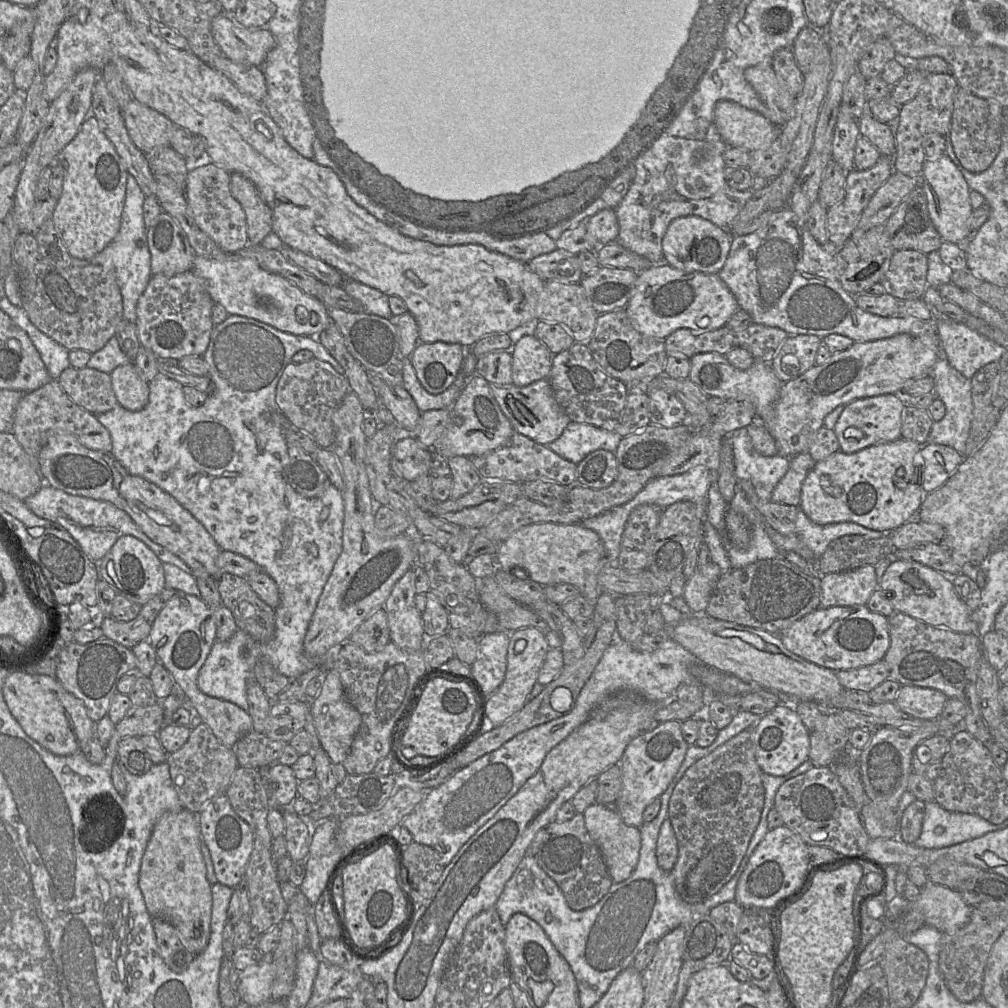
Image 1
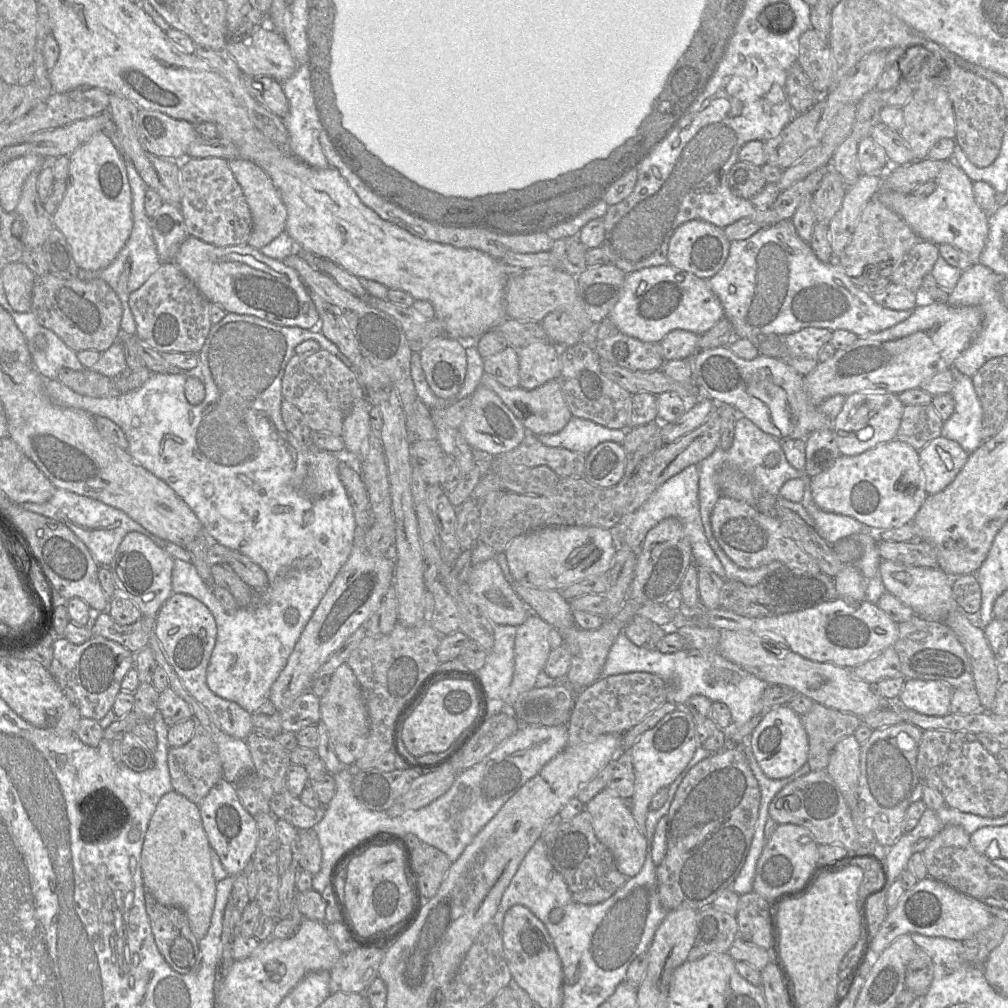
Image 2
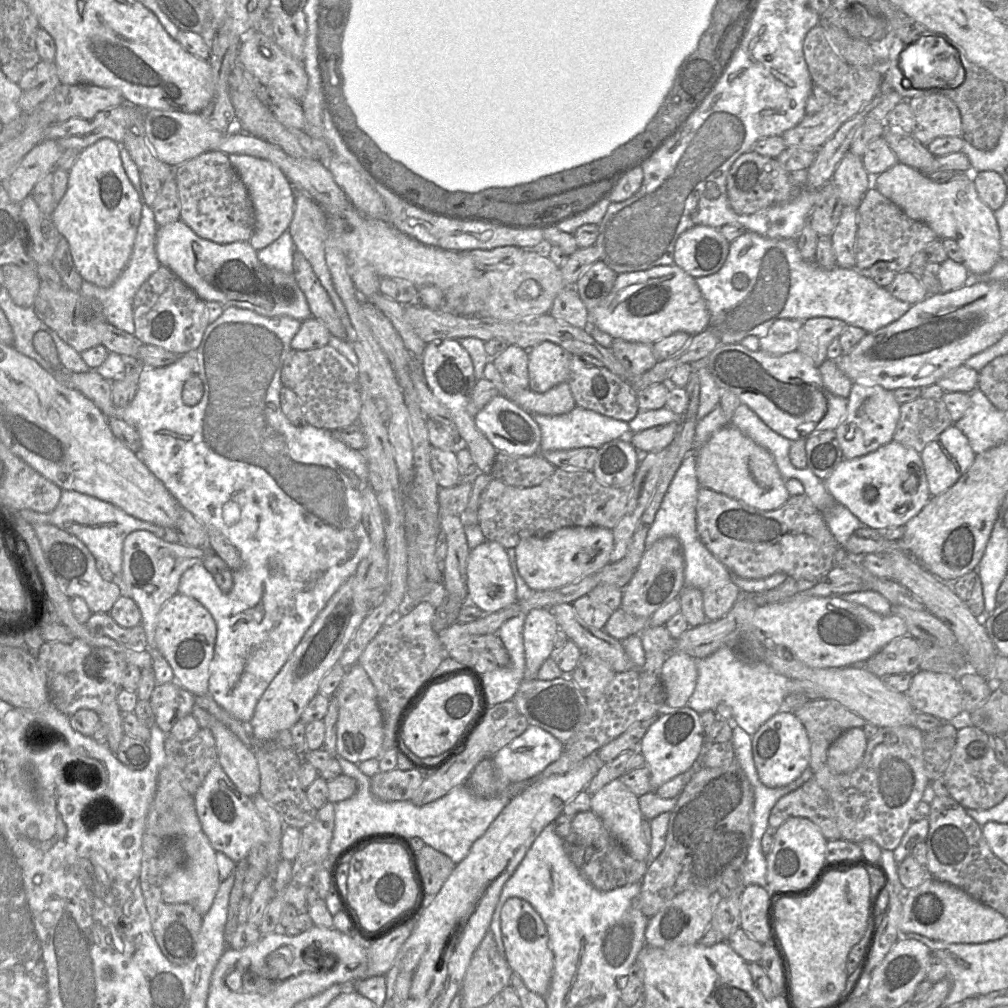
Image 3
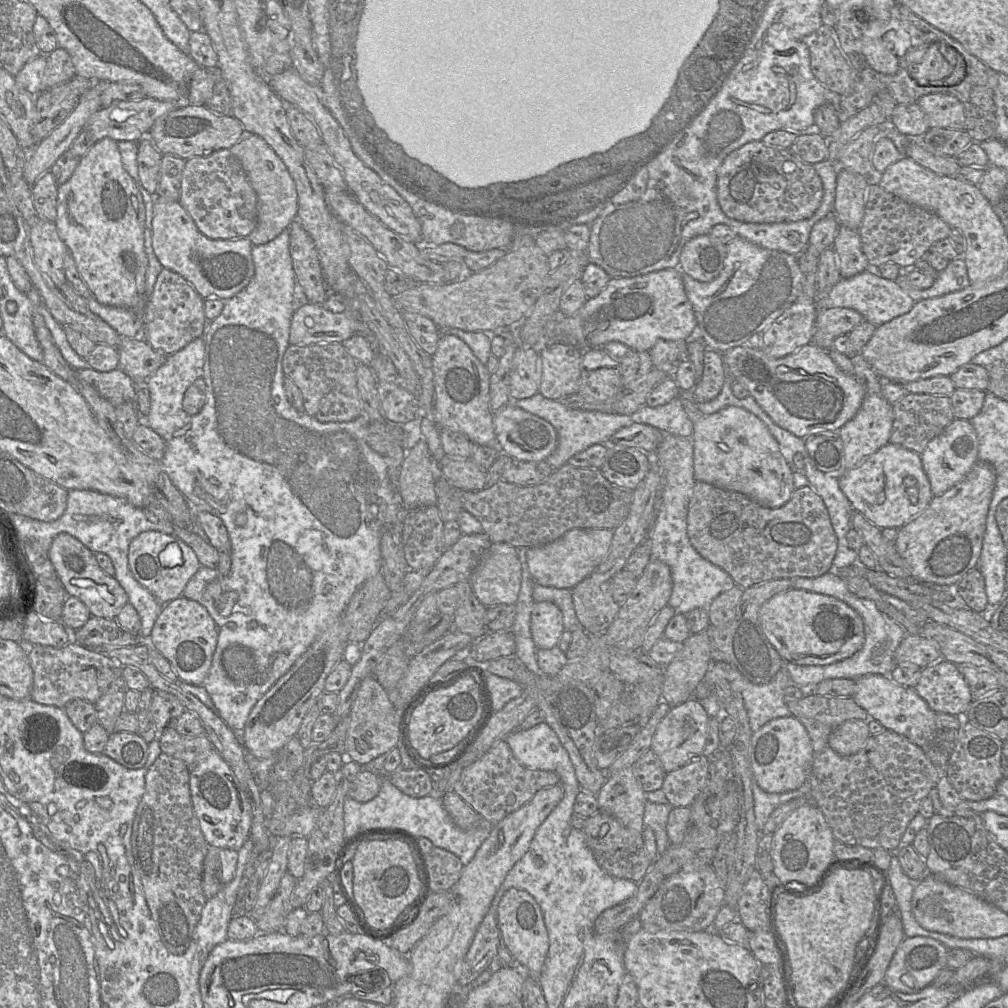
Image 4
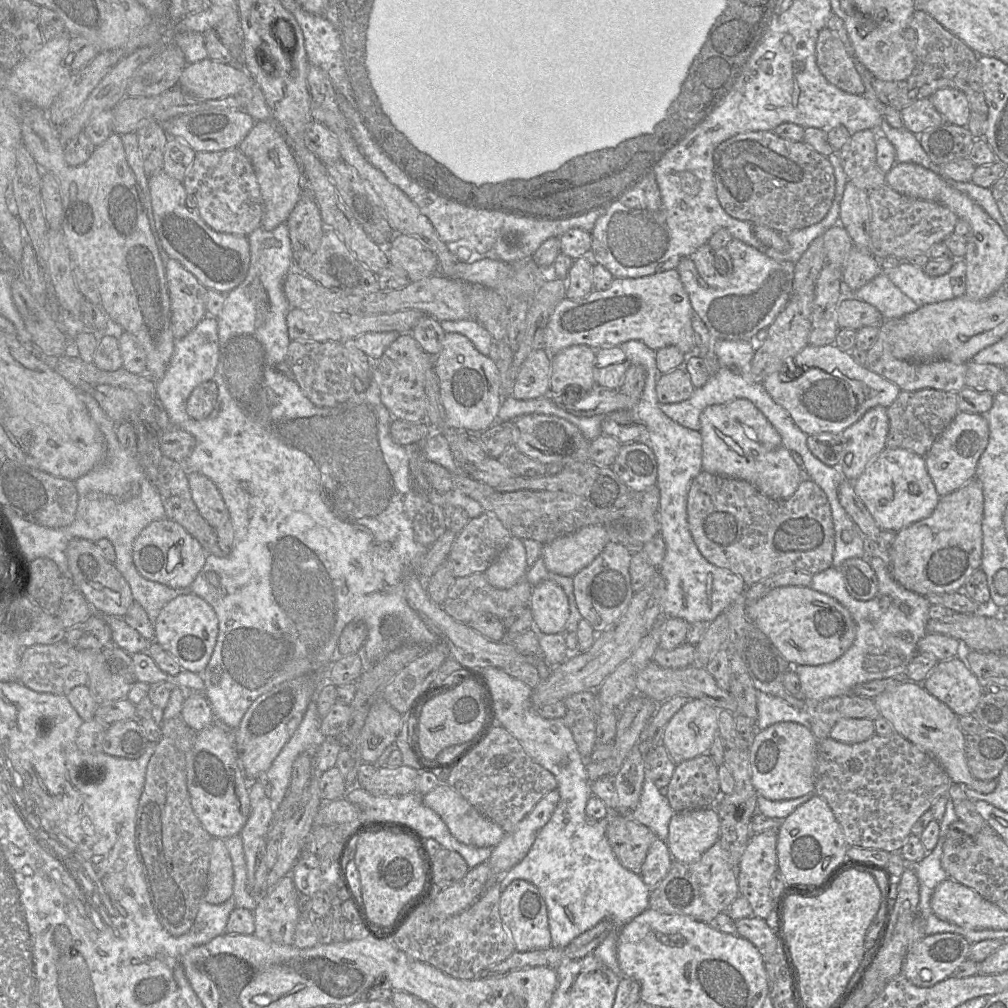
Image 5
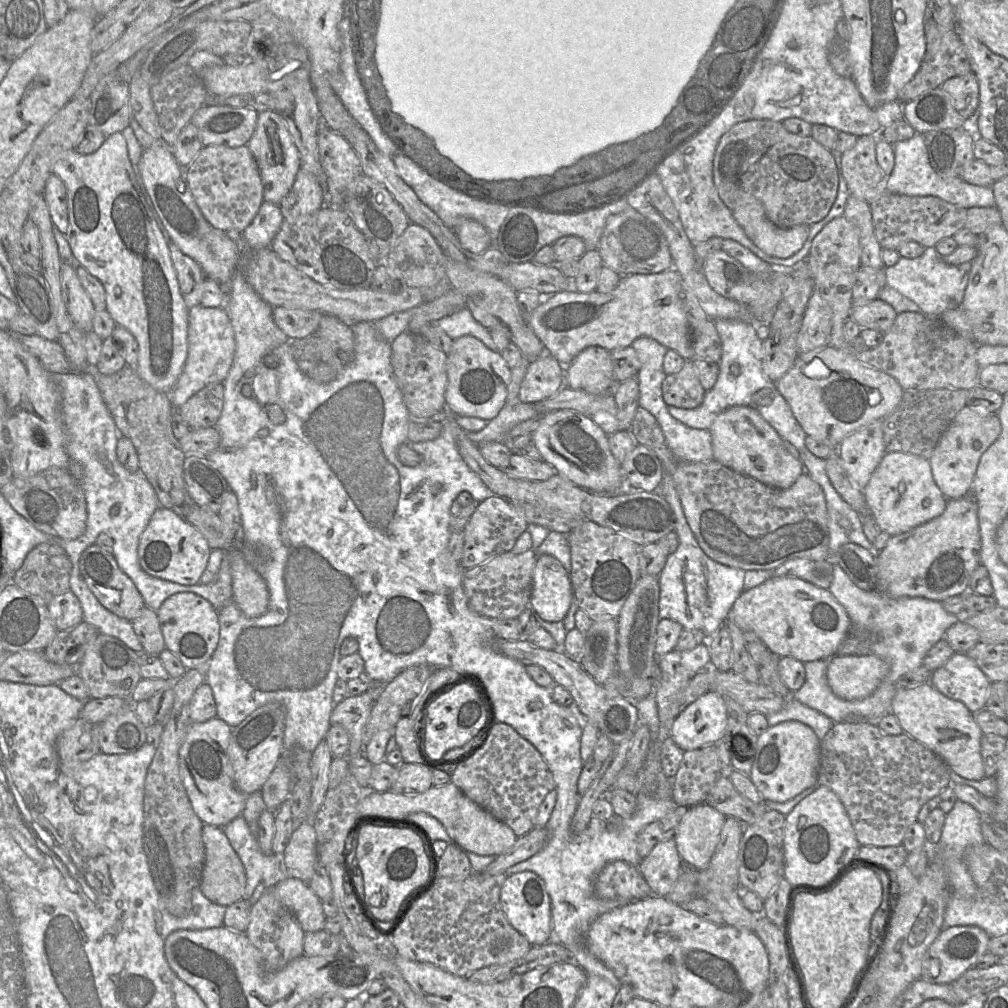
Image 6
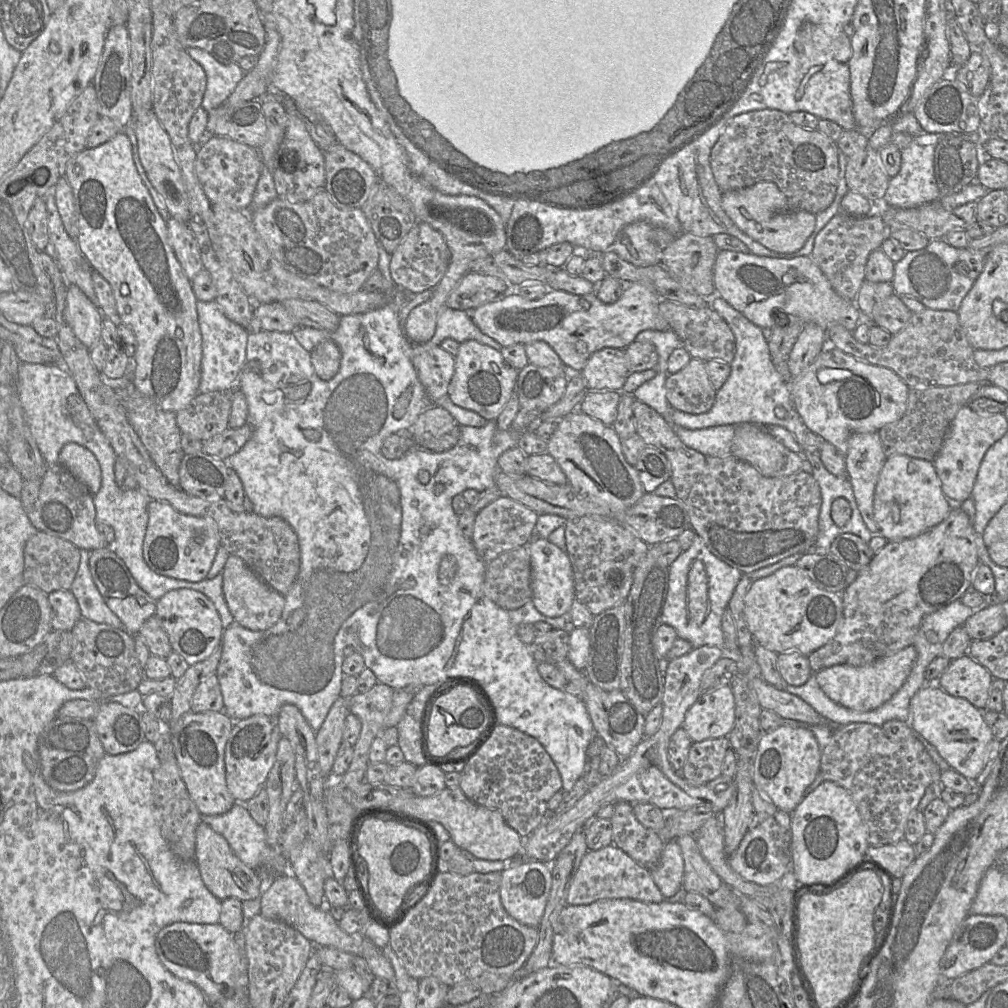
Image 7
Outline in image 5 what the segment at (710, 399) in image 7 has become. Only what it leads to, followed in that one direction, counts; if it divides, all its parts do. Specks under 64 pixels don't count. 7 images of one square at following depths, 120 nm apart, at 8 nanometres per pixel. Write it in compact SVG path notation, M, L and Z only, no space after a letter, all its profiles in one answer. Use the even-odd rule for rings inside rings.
M678 367L658 377L656 393L662 404L679 403L687 400L695 387L690 375L683 367Z

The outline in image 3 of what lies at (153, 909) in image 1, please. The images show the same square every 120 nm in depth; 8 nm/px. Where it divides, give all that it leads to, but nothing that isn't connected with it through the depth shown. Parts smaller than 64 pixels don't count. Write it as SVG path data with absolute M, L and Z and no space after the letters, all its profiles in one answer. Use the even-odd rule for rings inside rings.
M194 796L177 798L171 807L163 813L154 826L154 835L162 839L178 840L185 852L184 864L172 872L162 884L162 898L168 904L187 903L203 917L211 908L220 886L216 851L204 833L198 818Z

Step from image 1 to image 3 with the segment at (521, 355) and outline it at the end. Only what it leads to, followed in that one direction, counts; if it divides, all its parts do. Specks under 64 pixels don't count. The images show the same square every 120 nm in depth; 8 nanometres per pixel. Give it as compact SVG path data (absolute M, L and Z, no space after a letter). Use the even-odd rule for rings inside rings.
M544 341L528 350L529 389L543 393L562 382L570 374L571 355L561 346Z

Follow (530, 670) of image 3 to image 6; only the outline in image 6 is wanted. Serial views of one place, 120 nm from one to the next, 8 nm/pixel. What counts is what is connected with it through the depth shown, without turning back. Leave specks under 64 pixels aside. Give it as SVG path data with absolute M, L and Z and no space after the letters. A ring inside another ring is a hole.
M551 555L537 557L530 605L534 613L547 622L563 621L573 596L569 572Z

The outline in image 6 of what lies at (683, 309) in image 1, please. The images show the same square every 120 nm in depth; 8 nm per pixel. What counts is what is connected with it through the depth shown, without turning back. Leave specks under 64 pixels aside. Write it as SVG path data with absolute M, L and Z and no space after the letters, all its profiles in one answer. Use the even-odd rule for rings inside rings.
M674 269L657 274L635 274L621 276L614 290L609 293L599 293L596 290L582 293L574 289L567 289L548 297L533 312L525 317L534 334L563 367L586 347L599 346L609 351L626 348L639 337L653 338L668 349L676 351L686 361L693 360L693 349L690 340L690 324L685 316L679 299L681 277Z

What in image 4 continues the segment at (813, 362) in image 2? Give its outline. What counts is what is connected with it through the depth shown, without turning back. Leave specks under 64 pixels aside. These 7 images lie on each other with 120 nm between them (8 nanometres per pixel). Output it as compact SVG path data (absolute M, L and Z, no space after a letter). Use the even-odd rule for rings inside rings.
M852 308L819 309L811 343L825 350L832 349L836 337L848 334L863 321L863 316Z

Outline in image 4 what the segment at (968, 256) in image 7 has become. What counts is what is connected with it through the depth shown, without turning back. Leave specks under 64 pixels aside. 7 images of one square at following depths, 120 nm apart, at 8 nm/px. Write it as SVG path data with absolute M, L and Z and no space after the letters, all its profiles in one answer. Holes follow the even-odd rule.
M963 257L949 261L948 266L938 272L934 283L926 289L909 287L905 292L916 302L964 289L970 285Z

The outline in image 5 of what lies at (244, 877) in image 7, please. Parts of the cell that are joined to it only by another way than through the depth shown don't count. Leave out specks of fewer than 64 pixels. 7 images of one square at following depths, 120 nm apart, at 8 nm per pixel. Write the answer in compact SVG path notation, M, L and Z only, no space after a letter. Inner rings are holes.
M212 838L210 865L204 900L218 905L233 896L234 871L223 839Z

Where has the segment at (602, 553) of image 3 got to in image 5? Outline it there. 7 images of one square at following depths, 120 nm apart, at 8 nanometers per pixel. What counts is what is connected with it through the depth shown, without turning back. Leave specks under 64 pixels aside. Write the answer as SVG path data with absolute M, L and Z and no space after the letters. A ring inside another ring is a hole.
M589 525L544 544L541 557L548 571L573 577L588 566L610 540L602 525Z

